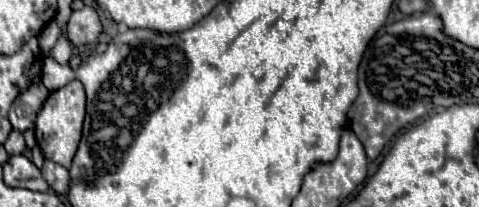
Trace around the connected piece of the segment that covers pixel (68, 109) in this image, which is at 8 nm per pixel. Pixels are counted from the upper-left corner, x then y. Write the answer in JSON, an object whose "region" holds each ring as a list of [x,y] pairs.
{"region":[[[73,79],[71,83],[67,83],[61,89],[53,91],[47,97],[43,109],[37,115],[37,123],[35,123],[35,139],[37,139],[37,145],[41,147],[45,159],[55,161],[67,169],[71,167],[73,155],[77,153],[77,145],[81,141],[83,117],[85,117],[85,89],[77,79]]]}

